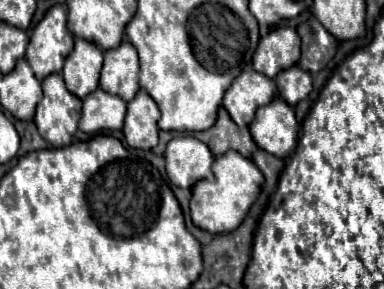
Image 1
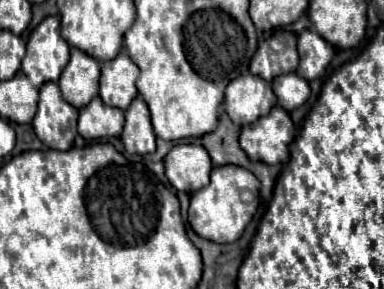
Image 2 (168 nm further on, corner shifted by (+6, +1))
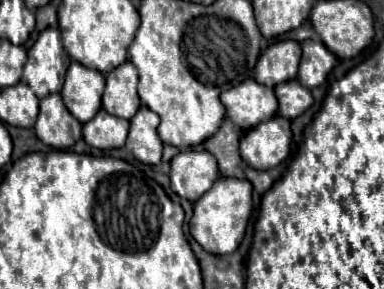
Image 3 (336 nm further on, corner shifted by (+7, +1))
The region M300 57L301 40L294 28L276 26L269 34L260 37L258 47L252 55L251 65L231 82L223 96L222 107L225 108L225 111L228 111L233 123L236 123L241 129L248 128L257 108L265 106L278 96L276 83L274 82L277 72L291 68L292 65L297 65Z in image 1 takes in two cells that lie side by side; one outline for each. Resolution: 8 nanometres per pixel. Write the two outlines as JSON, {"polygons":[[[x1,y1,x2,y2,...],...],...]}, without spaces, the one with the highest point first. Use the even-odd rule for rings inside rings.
{"polygons":[[[276,26,269,34,260,37,250,66,256,72,274,79,277,72,297,65,300,57,301,40,297,30]],[[249,66,231,82,224,96,222,107,228,111,233,123,241,129,249,127,259,106,265,106,278,96,274,79,260,74]]]}

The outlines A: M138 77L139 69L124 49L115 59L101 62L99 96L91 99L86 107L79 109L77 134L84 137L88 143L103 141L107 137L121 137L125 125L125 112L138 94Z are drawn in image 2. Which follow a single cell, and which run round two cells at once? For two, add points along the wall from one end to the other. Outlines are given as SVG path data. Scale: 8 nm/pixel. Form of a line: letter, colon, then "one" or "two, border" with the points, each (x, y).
A: two, border (99, 96), (104, 103), (115, 106), (124, 112)

